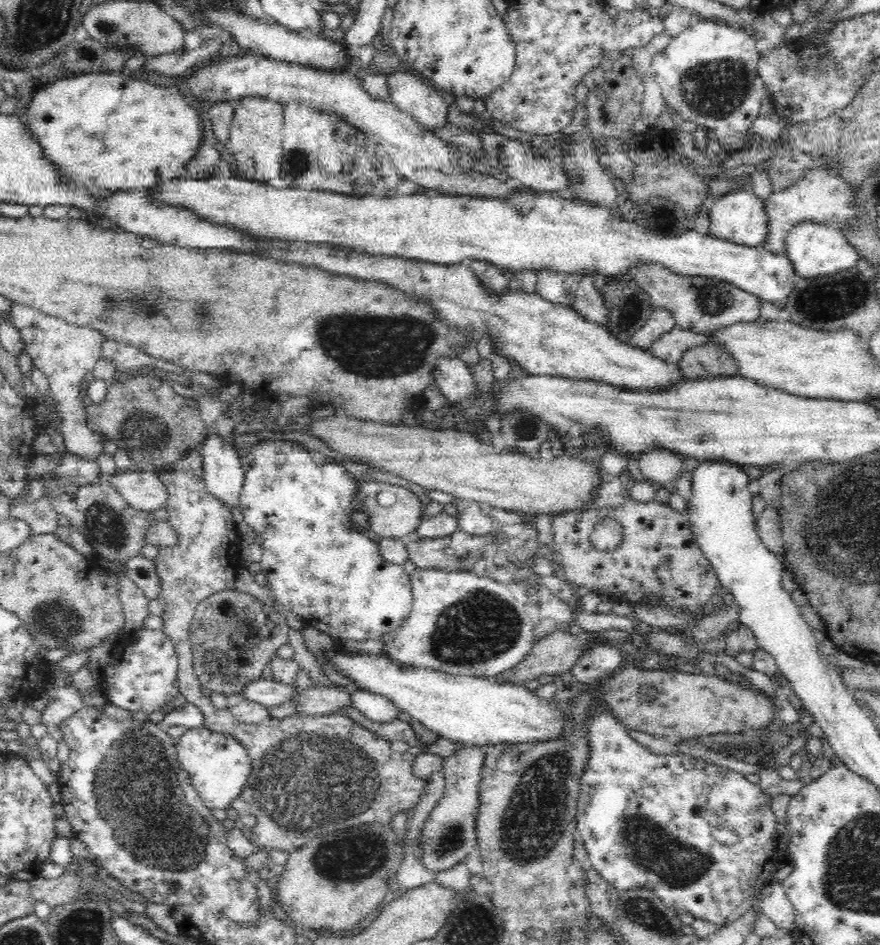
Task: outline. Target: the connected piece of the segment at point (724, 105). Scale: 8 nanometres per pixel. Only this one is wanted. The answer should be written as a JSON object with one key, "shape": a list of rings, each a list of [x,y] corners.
{"shape":[[[700,18],[671,37],[669,45],[652,56],[651,65],[647,70],[647,74],[660,85],[668,112],[682,120],[690,120],[704,130],[710,130],[720,141],[725,154],[744,148],[748,130],[760,117],[759,112],[767,95],[765,82],[757,71],[761,55],[756,49],[756,41],[748,27],[745,28],[741,24]]]}

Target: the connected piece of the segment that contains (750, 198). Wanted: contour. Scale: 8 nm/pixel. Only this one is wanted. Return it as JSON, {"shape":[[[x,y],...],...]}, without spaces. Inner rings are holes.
{"shape":[[[750,189],[733,190],[715,198],[708,218],[710,219],[710,235],[736,241],[738,244],[752,245],[753,247],[762,245],[768,240],[768,234],[770,234],[770,219],[766,213],[765,199],[752,193]]]}

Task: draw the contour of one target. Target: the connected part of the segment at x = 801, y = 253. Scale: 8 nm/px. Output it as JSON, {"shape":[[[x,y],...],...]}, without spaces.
{"shape":[[[806,221],[794,225],[785,237],[783,250],[790,257],[799,277],[821,277],[831,275],[856,266],[860,260],[858,249],[836,227]]]}

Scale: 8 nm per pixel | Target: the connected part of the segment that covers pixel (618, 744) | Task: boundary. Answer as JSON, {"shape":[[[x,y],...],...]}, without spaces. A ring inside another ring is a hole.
{"shape":[[[596,701],[593,705],[586,707],[584,713],[585,723],[583,728],[587,732],[585,735],[588,739],[589,757],[580,780],[577,833],[578,837],[582,838],[582,843],[588,852],[587,865],[596,870],[600,877],[610,883],[617,892],[623,893],[638,888],[651,890],[664,901],[666,906],[676,909],[678,913],[689,913],[694,918],[708,920],[717,927],[725,926],[742,918],[746,914],[746,910],[750,910],[750,906],[754,906],[754,902],[756,902],[754,890],[758,888],[756,884],[758,884],[760,876],[764,874],[770,858],[774,856],[774,852],[778,851],[778,833],[776,833],[778,827],[776,827],[776,815],[772,813],[772,799],[768,799],[759,784],[754,784],[740,772],[705,762],[703,759],[694,758],[694,756],[652,753],[630,737],[624,723],[616,717],[614,709],[608,707],[606,703],[602,703],[602,701]],[[716,830],[732,831],[739,837],[739,841],[735,844],[724,844],[720,840],[716,840]],[[734,894],[742,896],[742,904],[720,904],[720,902],[732,900]]]}

